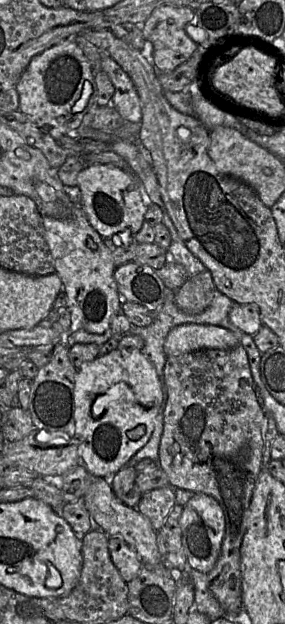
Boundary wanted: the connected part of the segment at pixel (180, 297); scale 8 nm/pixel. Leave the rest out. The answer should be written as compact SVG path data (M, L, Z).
M207 269L188 278L174 293L174 302L183 312L199 314L211 303L216 287Z

